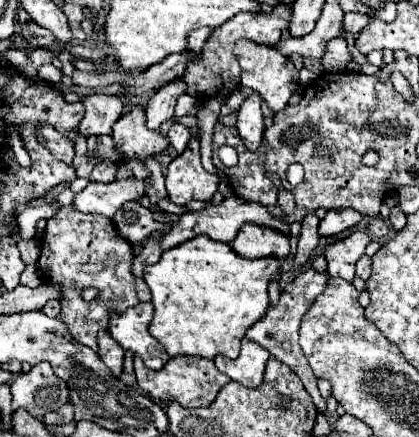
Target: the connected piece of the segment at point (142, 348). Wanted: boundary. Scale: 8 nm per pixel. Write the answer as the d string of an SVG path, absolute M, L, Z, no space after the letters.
M139 303L123 313L111 313L109 333L125 351L139 355L149 369L161 369L167 363L169 355L165 353L163 345L155 341L147 331L151 317L151 303Z

